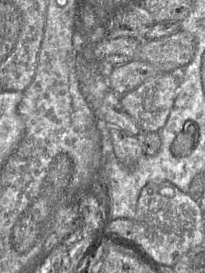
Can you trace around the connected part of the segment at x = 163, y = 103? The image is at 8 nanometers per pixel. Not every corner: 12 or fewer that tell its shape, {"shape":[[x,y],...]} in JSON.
{"shape":[[162,72],[120,97],[142,132],[159,132],[180,79]]}

